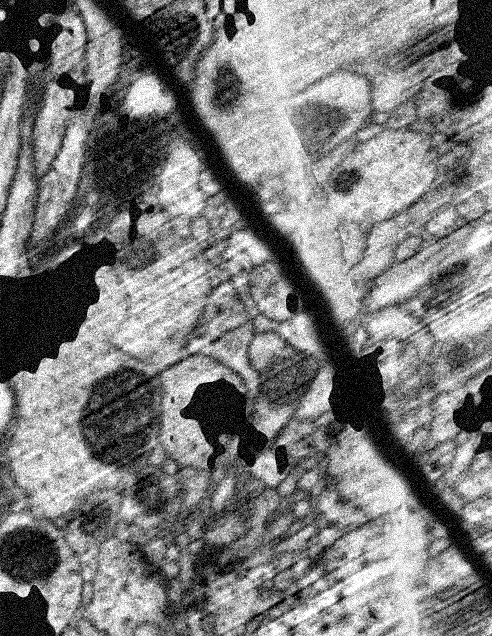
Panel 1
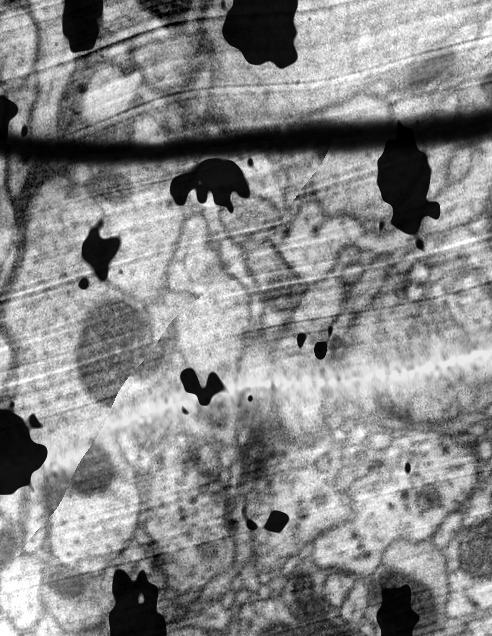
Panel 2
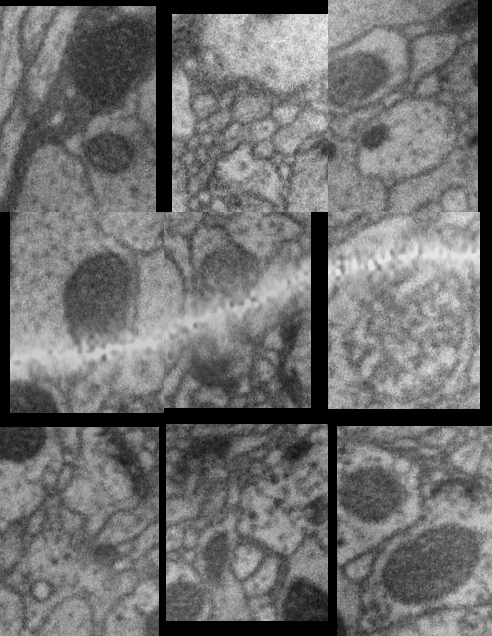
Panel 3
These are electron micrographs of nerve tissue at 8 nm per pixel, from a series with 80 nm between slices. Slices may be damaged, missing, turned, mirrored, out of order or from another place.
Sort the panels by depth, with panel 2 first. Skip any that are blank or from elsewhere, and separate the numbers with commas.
2, 1, 3

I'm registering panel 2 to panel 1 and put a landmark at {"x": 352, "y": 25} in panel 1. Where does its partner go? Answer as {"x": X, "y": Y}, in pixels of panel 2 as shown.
{"x": 374, "y": 41}

